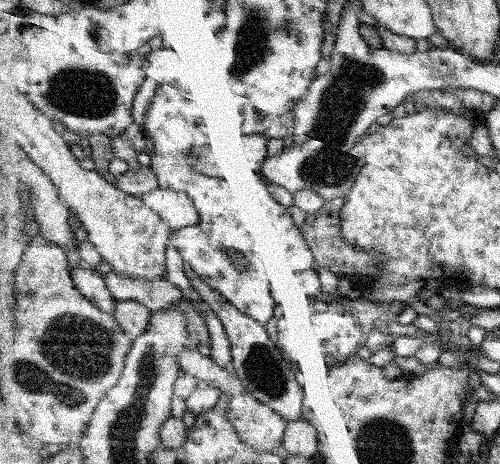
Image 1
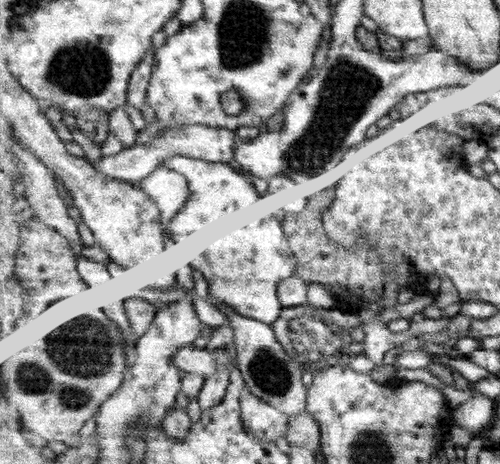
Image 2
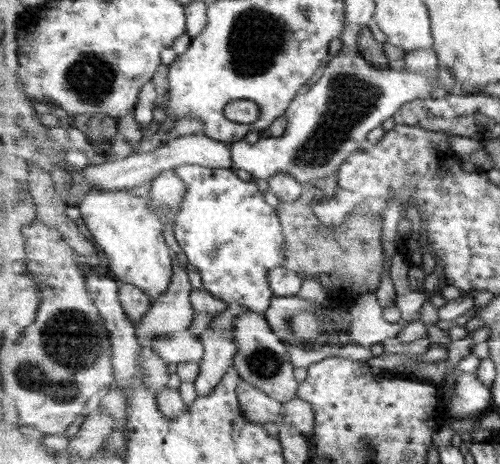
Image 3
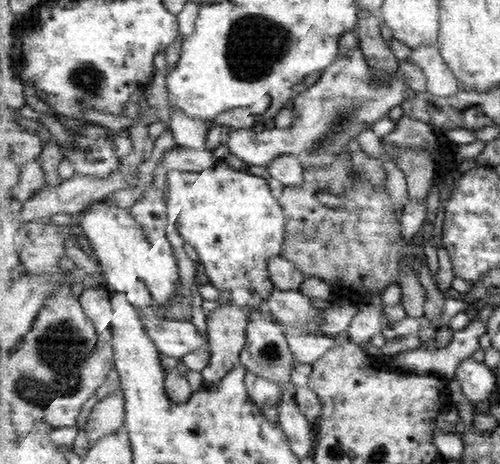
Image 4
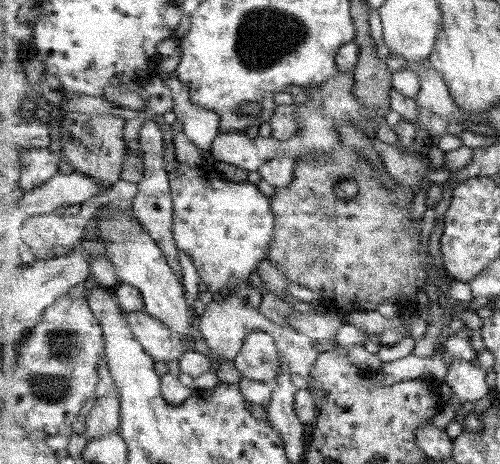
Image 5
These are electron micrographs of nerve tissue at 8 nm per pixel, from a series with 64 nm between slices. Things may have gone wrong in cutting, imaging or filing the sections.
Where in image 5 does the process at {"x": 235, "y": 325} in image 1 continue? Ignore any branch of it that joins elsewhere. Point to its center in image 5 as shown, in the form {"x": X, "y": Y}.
{"x": 260, "y": 359}

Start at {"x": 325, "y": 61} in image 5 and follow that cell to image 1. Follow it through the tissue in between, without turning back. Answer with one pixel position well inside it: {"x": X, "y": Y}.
{"x": 274, "y": 39}

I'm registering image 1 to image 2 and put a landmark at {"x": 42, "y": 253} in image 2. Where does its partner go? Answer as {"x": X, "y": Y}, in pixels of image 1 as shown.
{"x": 44, "y": 269}

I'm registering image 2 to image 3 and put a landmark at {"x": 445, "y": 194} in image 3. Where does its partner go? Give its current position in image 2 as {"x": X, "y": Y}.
{"x": 448, "y": 199}

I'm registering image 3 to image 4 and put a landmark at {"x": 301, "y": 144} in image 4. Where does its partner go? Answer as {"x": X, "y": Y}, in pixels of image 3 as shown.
{"x": 295, "y": 152}

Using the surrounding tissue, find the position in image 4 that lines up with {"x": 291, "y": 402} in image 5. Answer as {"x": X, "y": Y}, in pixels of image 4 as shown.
{"x": 297, "y": 394}

